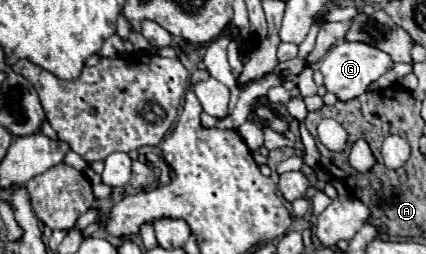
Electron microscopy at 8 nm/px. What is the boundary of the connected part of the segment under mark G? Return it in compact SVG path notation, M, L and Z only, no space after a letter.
M338 42L328 50L328 54L320 60L320 72L324 74L324 86L328 92L334 92L338 100L352 100L368 90L372 82L376 82L392 64L392 58L376 46L362 42Z

